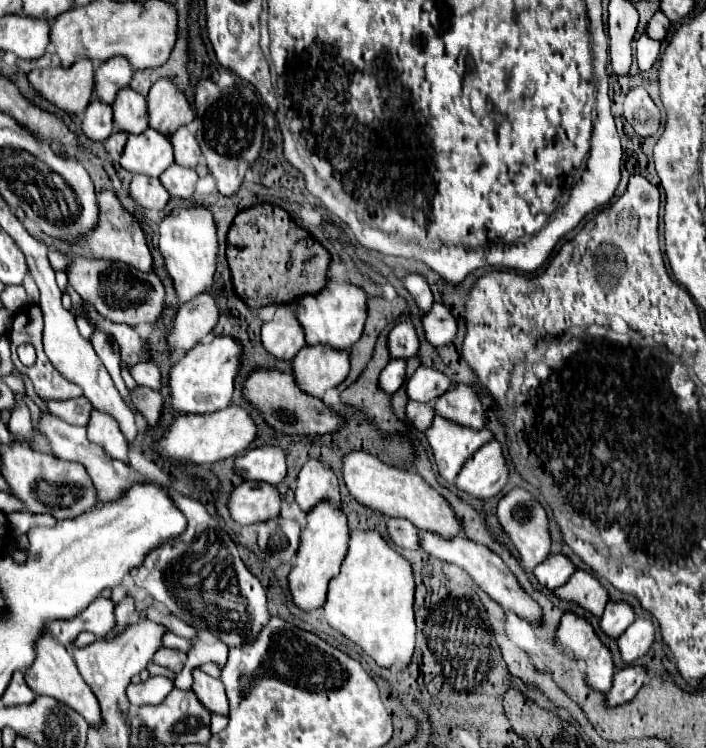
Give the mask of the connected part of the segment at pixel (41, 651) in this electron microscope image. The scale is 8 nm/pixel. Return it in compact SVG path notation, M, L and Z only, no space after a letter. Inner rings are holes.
M46 633L46 637L42 637L42 641L38 641L38 657L36 657L34 665L30 665L30 669L26 669L24 675L26 675L26 683L30 685L30 689L36 695L48 695L48 697L54 697L56 701L72 707L76 713L80 713L86 719L86 723L90 727L102 725L102 709L100 709L96 695L82 679L70 651L62 643L52 639L48 633Z

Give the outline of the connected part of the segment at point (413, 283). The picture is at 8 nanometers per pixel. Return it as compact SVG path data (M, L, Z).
M420 273L406 275L406 277L404 277L404 285L406 285L406 289L412 293L412 297L416 299L416 303L418 303L418 307L420 307L422 311L428 311L428 309L432 307L434 297L432 297L430 285L428 285L428 281L426 281L424 275L420 275Z

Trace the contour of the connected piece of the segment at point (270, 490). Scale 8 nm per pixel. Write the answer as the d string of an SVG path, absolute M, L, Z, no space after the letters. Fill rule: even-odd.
M244 481L232 491L228 499L230 515L240 525L250 525L278 517L280 505L282 497L278 487L258 481Z

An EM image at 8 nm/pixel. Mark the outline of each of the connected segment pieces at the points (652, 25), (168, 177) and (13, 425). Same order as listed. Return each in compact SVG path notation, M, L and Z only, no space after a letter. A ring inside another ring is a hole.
M658 11L658 13L650 19L650 23L646 25L646 33L648 33L652 39L662 41L662 39L666 39L666 35L668 35L670 27L672 27L672 23L668 21L668 17L666 17L664 13L660 13L660 11Z
M174 163L160 175L160 181L162 181L162 185L168 189L168 193L172 197L188 199L194 193L198 173L194 169L190 169L190 167L182 167L182 165Z
M16 395L16 407L14 407L14 413L10 417L10 433L16 433L16 435L32 439L32 429L30 427L32 427L30 409L28 409L24 397Z

